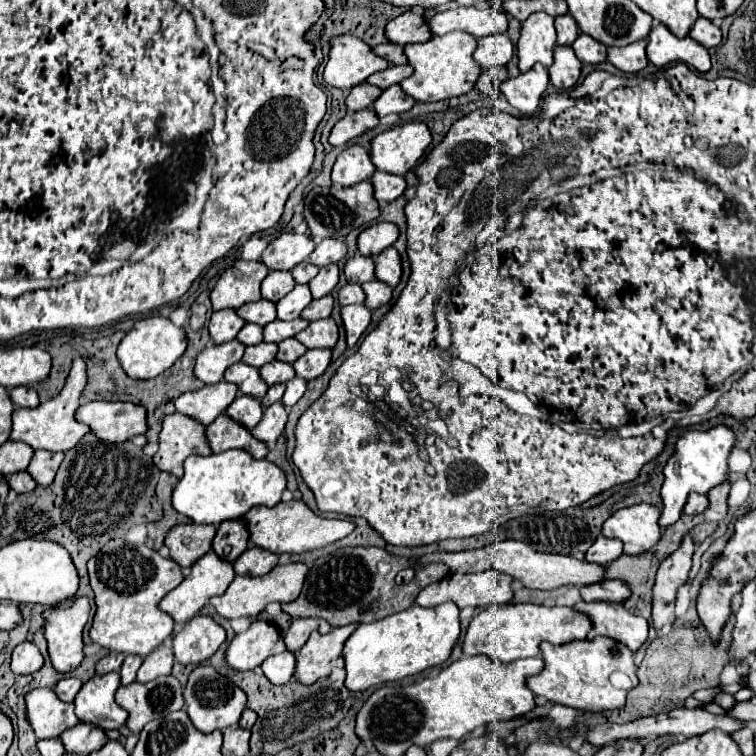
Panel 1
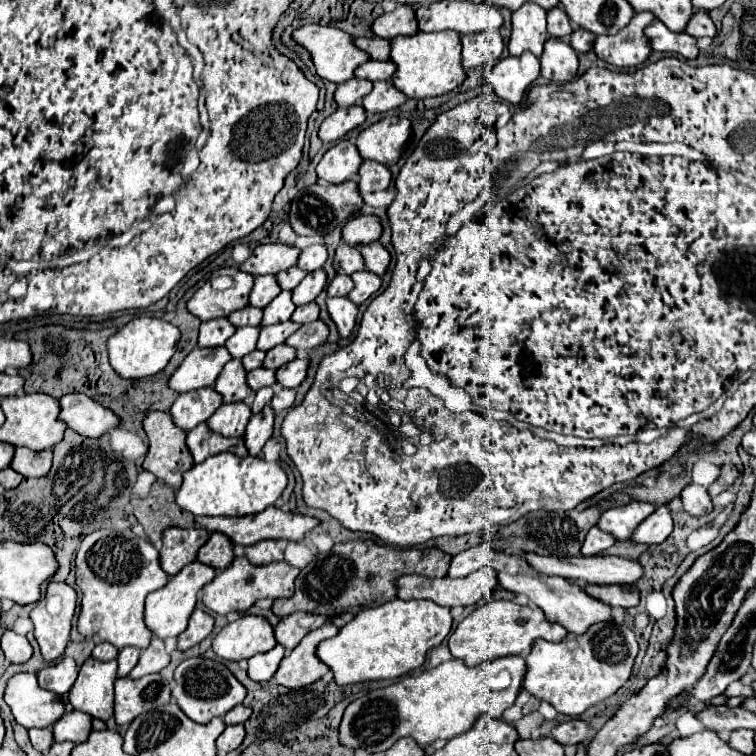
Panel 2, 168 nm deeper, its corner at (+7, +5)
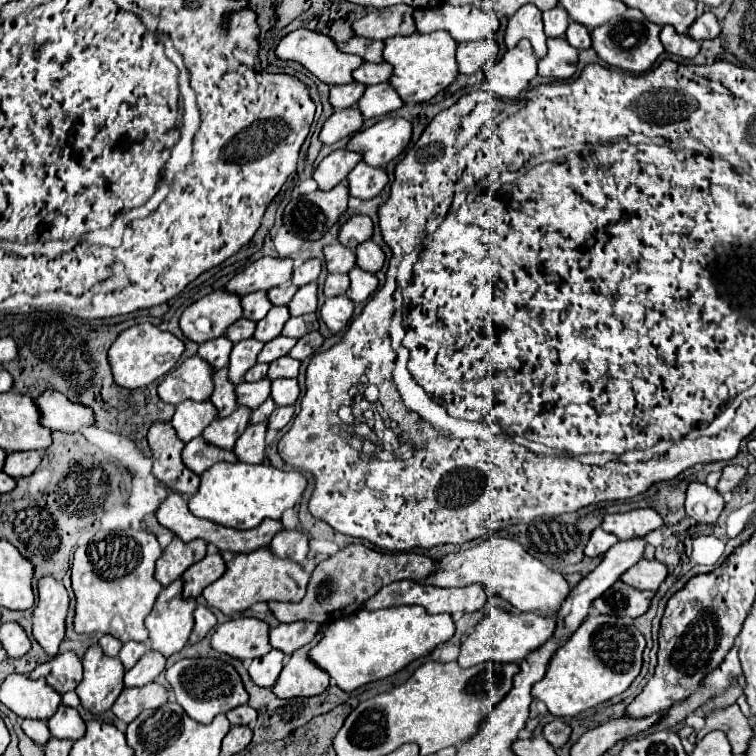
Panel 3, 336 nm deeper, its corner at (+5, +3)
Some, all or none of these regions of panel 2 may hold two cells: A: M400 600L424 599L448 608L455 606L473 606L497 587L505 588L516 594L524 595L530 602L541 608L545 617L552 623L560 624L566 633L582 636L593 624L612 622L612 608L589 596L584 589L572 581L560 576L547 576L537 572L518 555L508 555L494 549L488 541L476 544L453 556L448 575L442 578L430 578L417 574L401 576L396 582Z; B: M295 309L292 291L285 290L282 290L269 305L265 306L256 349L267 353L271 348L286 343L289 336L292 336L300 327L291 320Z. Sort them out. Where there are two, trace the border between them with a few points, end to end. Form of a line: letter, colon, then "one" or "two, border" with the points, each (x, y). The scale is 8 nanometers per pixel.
A: two, border (448, 575), (452, 577), (463, 576), (480, 566), (489, 566), (496, 574), (499, 586)
B: two, border (290, 319), (275, 323), (260, 327)

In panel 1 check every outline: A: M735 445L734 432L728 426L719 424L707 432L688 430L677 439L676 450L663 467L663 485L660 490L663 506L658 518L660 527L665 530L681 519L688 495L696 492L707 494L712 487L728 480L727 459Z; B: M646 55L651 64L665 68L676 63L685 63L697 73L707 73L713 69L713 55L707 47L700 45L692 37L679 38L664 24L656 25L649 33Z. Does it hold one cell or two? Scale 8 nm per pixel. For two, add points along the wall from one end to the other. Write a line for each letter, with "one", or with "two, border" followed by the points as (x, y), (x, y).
A: one
B: one

